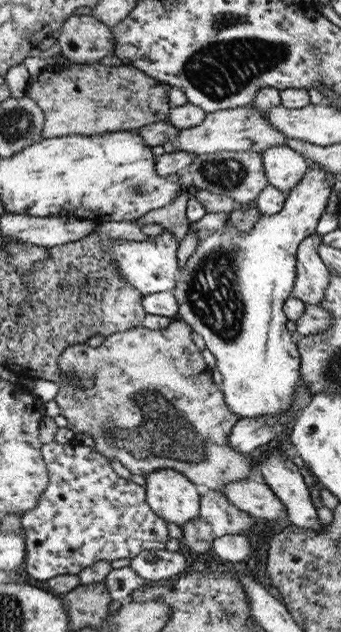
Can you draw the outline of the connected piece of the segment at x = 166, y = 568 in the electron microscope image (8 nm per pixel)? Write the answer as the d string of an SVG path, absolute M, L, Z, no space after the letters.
M168 549L140 551L126 563L146 581L172 578L172 576L184 572L187 566L184 555Z

